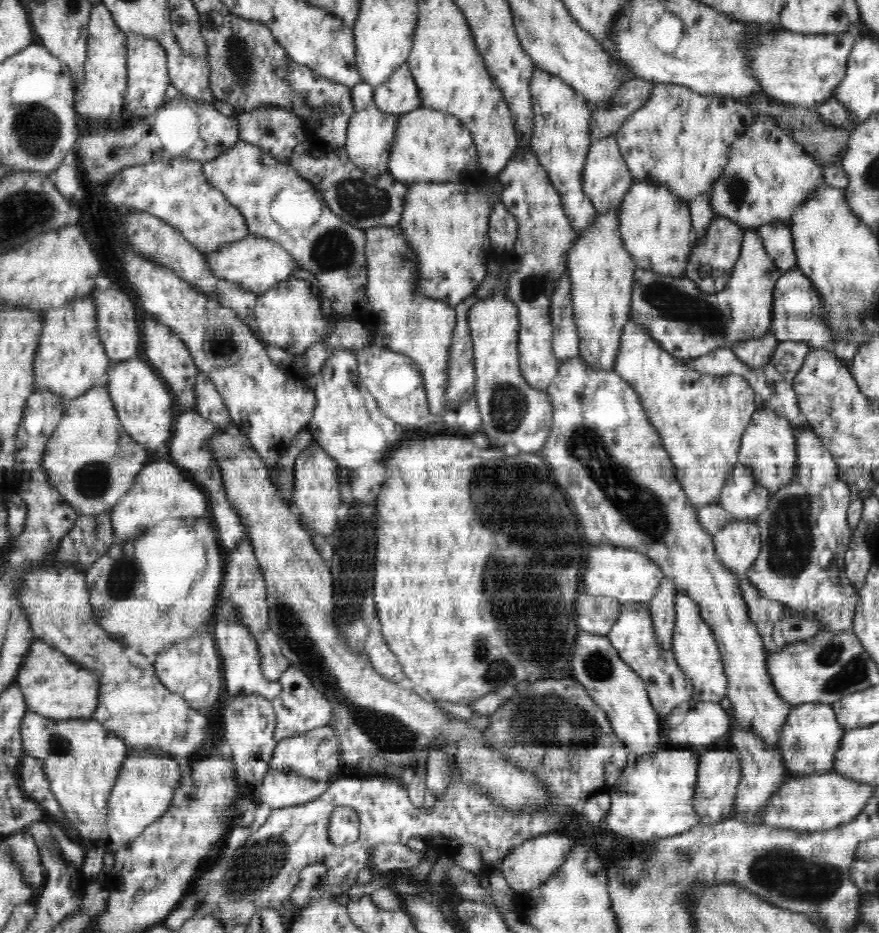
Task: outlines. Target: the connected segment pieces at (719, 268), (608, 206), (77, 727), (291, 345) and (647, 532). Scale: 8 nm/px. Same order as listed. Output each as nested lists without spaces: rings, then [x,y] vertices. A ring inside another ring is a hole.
[[[716,215],[707,226],[703,237],[698,242],[692,242],[684,276],[696,283],[705,294],[711,295],[724,290],[732,274],[732,268],[739,259],[745,232],[744,228],[729,218]]]
[[[613,135],[593,139],[582,174],[582,191],[598,213],[616,212],[621,207],[624,195],[633,184],[630,169],[621,156],[617,138]]]
[[[30,711],[24,715],[20,737],[24,754],[42,761],[52,795],[60,803],[70,828],[89,843],[104,836],[107,800],[124,759],[130,753],[126,741],[91,717],[54,721]]]
[[[290,277],[259,295],[255,304],[254,318],[268,343],[296,356],[307,352],[308,348],[321,341],[327,334],[329,320],[322,315],[320,305],[319,298],[312,293],[310,282]]]
[[[578,356],[573,358],[573,360],[568,360],[559,364],[558,375],[555,376],[555,380],[552,382],[552,385],[547,388],[546,392],[549,395],[553,408],[552,432],[548,435],[540,454],[544,456],[545,462],[550,464],[550,470],[556,470],[556,472],[554,472],[554,480],[556,480],[558,486],[562,486],[560,490],[562,490],[572,502],[576,502],[576,504],[572,504],[572,510],[576,512],[576,518],[580,518],[578,524],[582,526],[582,530],[584,530],[584,534],[586,534],[586,540],[592,542],[592,544],[612,544],[614,547],[631,548],[643,553],[649,559],[652,559],[656,565],[660,566],[664,576],[672,579],[672,584],[676,585],[676,589],[686,593],[688,597],[698,603],[698,607],[700,607],[700,617],[710,626],[714,639],[716,639],[716,643],[718,643],[718,650],[723,660],[724,674],[728,681],[726,704],[732,715],[732,722],[737,724],[740,728],[743,728],[746,732],[754,732],[768,744],[774,745],[775,748],[775,745],[778,744],[778,740],[780,740],[780,728],[786,724],[786,718],[788,718],[788,714],[790,714],[790,710],[792,710],[793,706],[784,701],[784,699],[778,695],[776,687],[772,685],[772,679],[770,679],[770,675],[768,675],[766,664],[768,652],[765,649],[762,637],[760,637],[760,634],[755,628],[755,624],[749,617],[747,604],[739,587],[738,574],[728,570],[716,556],[713,535],[706,532],[703,526],[698,522],[697,510],[694,508],[694,505],[688,502],[687,495],[684,493],[679,481],[676,480],[676,469],[674,469],[674,465],[672,465],[670,455],[668,455],[668,451],[663,447],[662,437],[660,437],[656,428],[650,423],[644,411],[644,407],[642,407],[642,403],[640,403],[640,399],[638,399],[639,397],[636,390],[634,390],[630,384],[626,383],[624,378],[615,371],[604,371],[598,368],[592,368],[592,366],[588,366],[582,361],[582,357]]]

